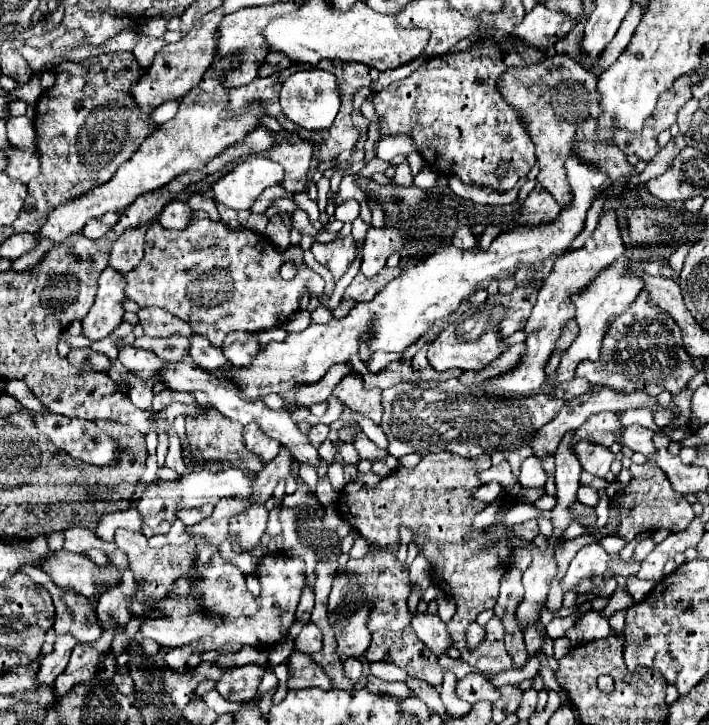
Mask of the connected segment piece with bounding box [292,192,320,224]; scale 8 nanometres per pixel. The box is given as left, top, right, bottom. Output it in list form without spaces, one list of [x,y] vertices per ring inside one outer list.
[[[305,192],[296,194],[292,200],[308,214],[312,224],[319,219],[320,212],[317,200],[312,201]]]

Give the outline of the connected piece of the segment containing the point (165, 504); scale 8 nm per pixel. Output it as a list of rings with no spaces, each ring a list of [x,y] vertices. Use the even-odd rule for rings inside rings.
[[[202,469],[202,471],[196,471],[196,473],[180,477],[178,481],[154,481],[142,491],[140,497],[130,499],[130,505],[138,509],[138,513],[142,515],[144,525],[154,529],[156,525],[160,525],[160,521],[174,523],[176,521],[176,513],[180,509],[202,507],[206,503],[216,505],[222,497],[248,497],[252,483],[254,481],[250,477],[246,477],[240,469],[222,469],[222,471]]]

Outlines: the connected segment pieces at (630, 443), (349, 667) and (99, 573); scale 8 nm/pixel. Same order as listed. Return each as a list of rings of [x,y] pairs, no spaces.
[[[630,425],[630,427],[622,429],[616,437],[622,447],[632,449],[634,453],[650,455],[650,453],[656,453],[656,449],[652,445],[652,435],[654,435],[652,429],[644,429],[640,425]]]
[[[349,657],[343,661],[343,671],[346,677],[356,684],[362,675],[363,663],[359,658]]]
[[[66,549],[40,559],[40,569],[48,573],[58,587],[74,589],[88,599],[92,599],[96,593],[96,579],[100,579],[100,583],[104,583],[104,587],[108,589],[116,587],[120,581],[120,573],[114,565],[98,567],[88,557],[70,553]]]

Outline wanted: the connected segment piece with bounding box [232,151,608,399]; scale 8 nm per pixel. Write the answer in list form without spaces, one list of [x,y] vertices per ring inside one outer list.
[[[576,151],[566,159],[566,177],[570,183],[570,205],[562,207],[558,217],[534,227],[514,227],[500,233],[488,249],[456,249],[444,245],[428,255],[424,261],[404,269],[392,279],[376,297],[368,303],[356,303],[352,311],[342,319],[332,319],[326,325],[312,323],[302,333],[288,333],[284,341],[270,341],[248,367],[234,369],[232,379],[240,385],[246,399],[260,399],[270,393],[286,393],[300,383],[320,381],[332,365],[350,363],[352,355],[360,351],[360,337],[370,335],[368,349],[402,353],[406,347],[416,343],[436,321],[452,315],[460,303],[472,297],[476,291],[486,289],[490,281],[514,279],[518,263],[542,263],[548,257],[562,257],[570,243],[582,233],[586,213],[594,199],[600,195],[608,175],[594,163],[582,159]]]

